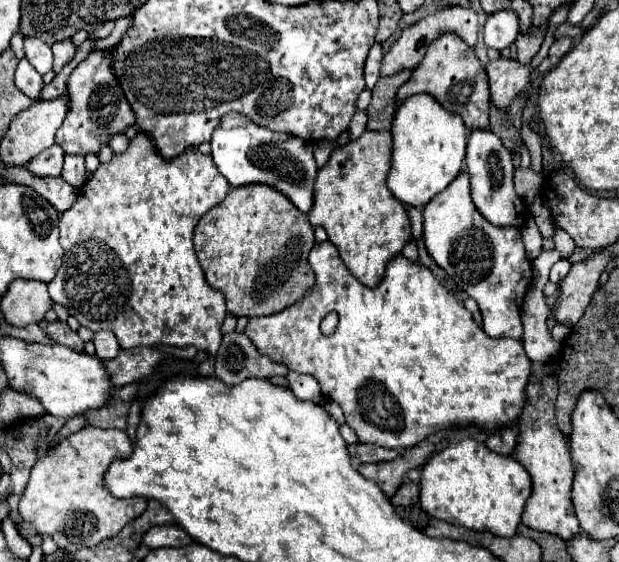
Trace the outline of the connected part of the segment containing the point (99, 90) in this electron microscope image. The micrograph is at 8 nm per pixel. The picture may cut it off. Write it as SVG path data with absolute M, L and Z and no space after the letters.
M109 51L91 53L85 61L81 61L71 73L67 89L69 92L69 111L63 125L57 131L57 145L63 147L65 153L73 155L97 155L103 145L111 141L113 135L125 133L127 127L135 125L135 113L131 111L123 91L111 71L111 55Z

